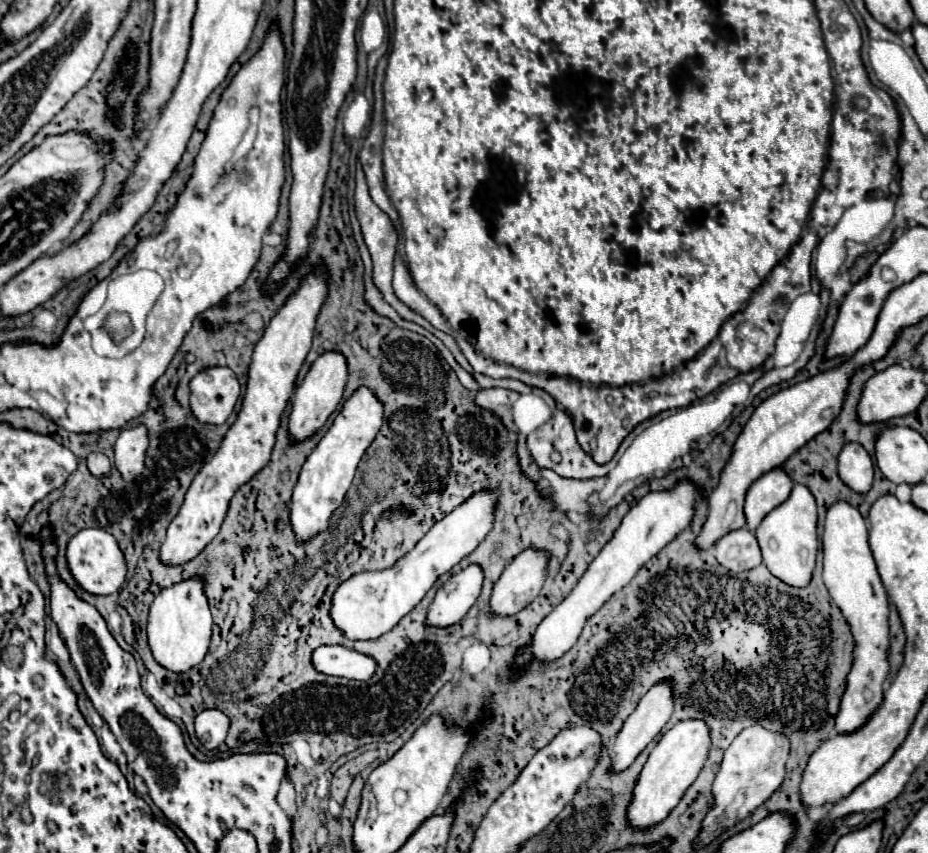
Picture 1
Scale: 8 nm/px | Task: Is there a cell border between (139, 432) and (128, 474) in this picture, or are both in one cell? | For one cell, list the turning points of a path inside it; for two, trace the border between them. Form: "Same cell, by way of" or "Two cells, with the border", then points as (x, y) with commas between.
Same cell, by way of (124, 453)

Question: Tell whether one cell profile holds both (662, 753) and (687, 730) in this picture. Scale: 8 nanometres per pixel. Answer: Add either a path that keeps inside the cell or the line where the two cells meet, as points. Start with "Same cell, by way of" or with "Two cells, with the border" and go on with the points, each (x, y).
Same cell, by way of (673, 739)

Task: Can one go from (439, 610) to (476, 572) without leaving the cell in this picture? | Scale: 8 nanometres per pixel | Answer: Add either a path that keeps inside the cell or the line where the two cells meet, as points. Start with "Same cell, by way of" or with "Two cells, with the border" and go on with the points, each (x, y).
Same cell, by way of (442, 608)

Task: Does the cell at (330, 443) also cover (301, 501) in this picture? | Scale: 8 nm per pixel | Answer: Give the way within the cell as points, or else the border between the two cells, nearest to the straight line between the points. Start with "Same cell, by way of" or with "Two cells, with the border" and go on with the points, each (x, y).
Same cell, by way of (315, 480)

